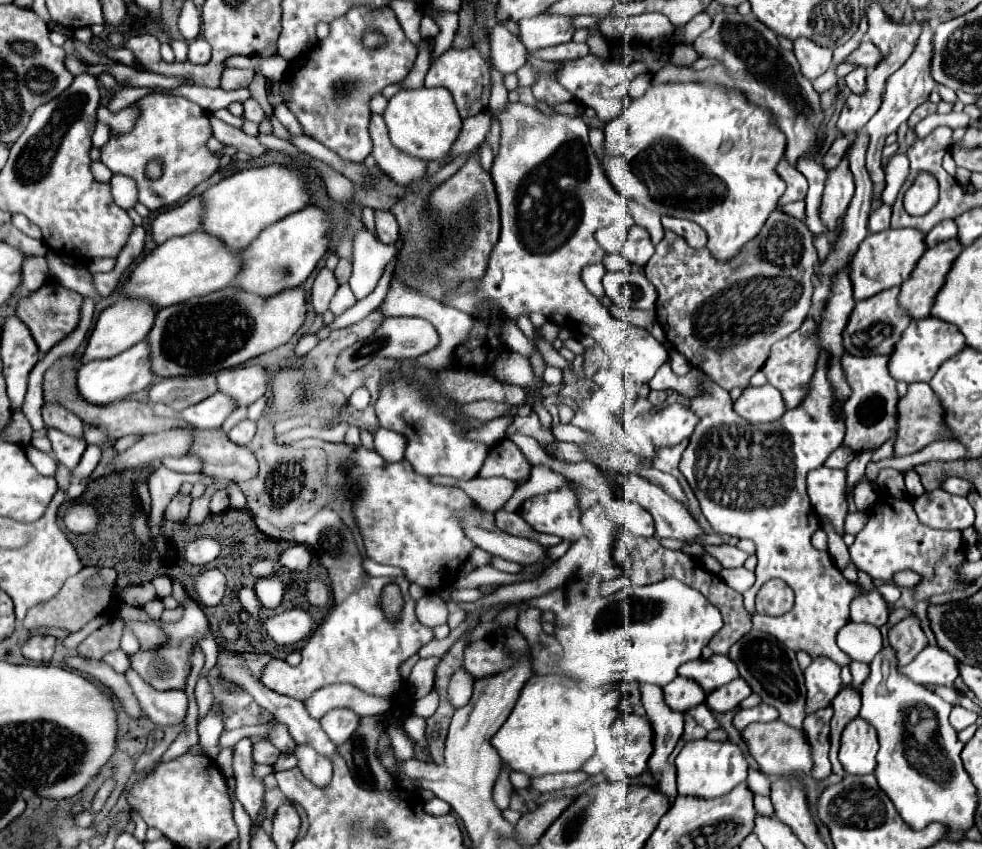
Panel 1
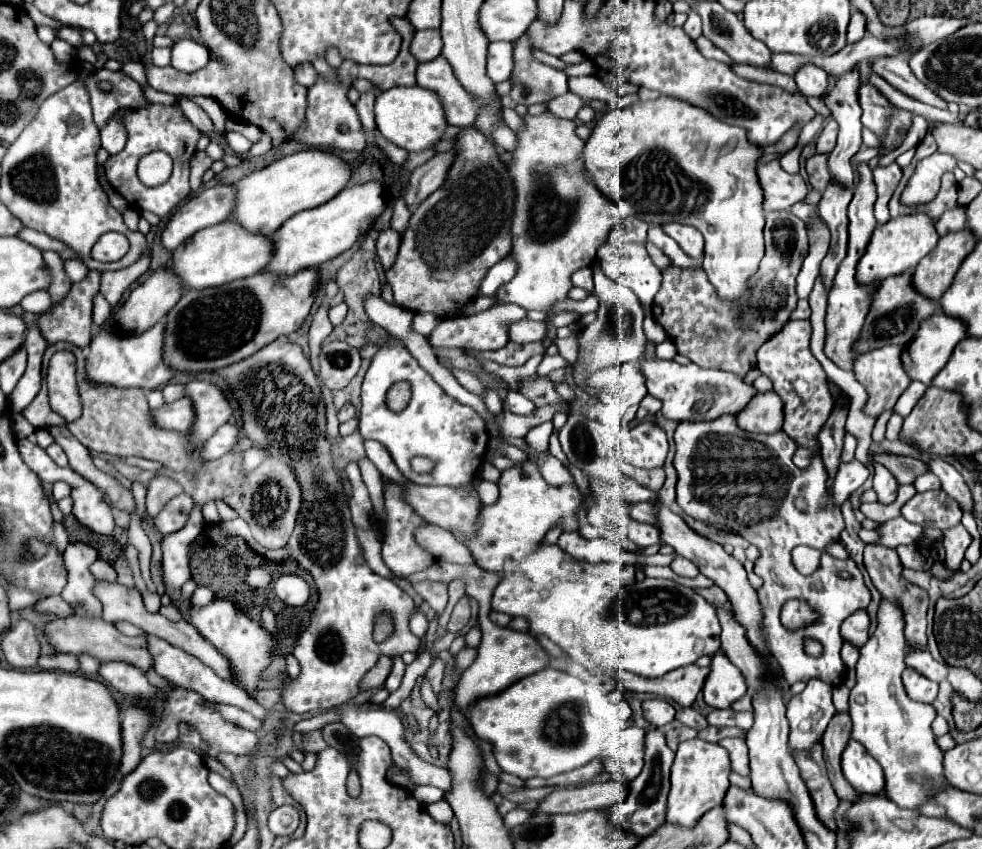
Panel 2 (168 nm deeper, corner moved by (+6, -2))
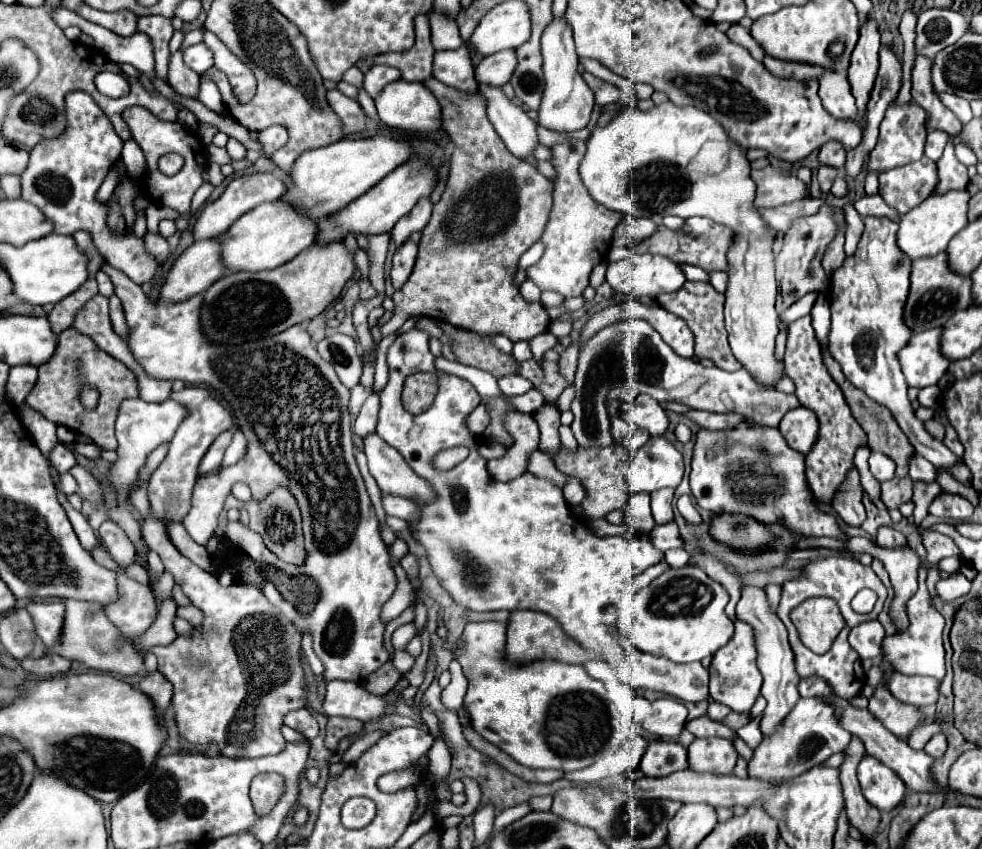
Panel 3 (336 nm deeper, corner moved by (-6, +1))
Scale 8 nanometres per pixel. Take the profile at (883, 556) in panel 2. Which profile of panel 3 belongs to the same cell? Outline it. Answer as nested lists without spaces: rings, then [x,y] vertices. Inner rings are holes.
[[[881,527],[879,533],[877,533],[877,537],[875,537],[875,543],[879,547],[885,547],[885,549],[897,549],[897,547],[905,547],[907,545],[907,539],[905,539],[905,535],[901,535],[895,529]]]

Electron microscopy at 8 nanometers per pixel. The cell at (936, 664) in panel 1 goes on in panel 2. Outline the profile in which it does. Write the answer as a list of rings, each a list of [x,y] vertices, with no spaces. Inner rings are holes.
[[[905,670],[903,672],[903,686],[905,686],[905,692],[911,700],[915,702],[927,702],[931,704],[937,696],[937,682],[929,682],[925,676],[917,674],[915,670]]]

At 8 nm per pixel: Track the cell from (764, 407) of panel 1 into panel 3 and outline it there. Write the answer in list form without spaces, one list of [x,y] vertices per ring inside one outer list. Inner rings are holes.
[[[795,407],[793,411],[787,411],[785,417],[781,419],[779,431],[793,449],[807,455],[817,437],[819,421],[811,409]]]

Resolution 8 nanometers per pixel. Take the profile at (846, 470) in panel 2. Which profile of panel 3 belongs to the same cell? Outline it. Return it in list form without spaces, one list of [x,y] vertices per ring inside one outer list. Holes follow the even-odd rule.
[[[871,453],[869,469],[877,481],[885,481],[885,479],[891,479],[895,475],[895,463],[879,453]]]

